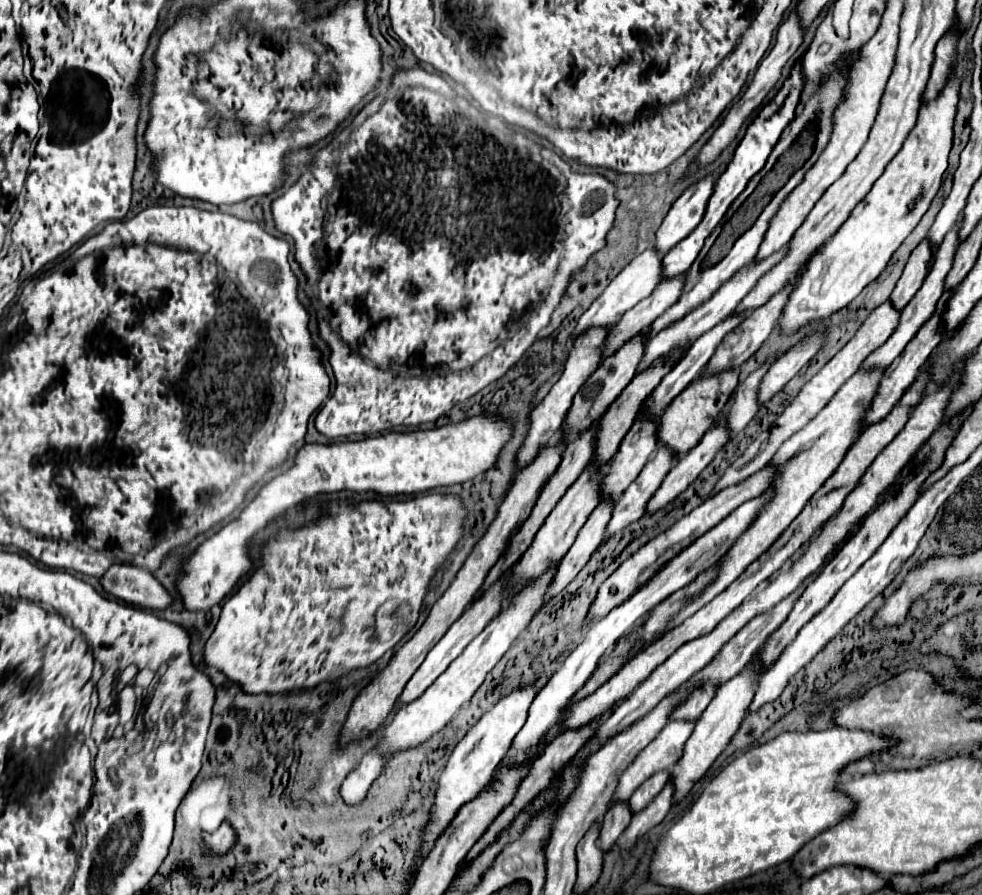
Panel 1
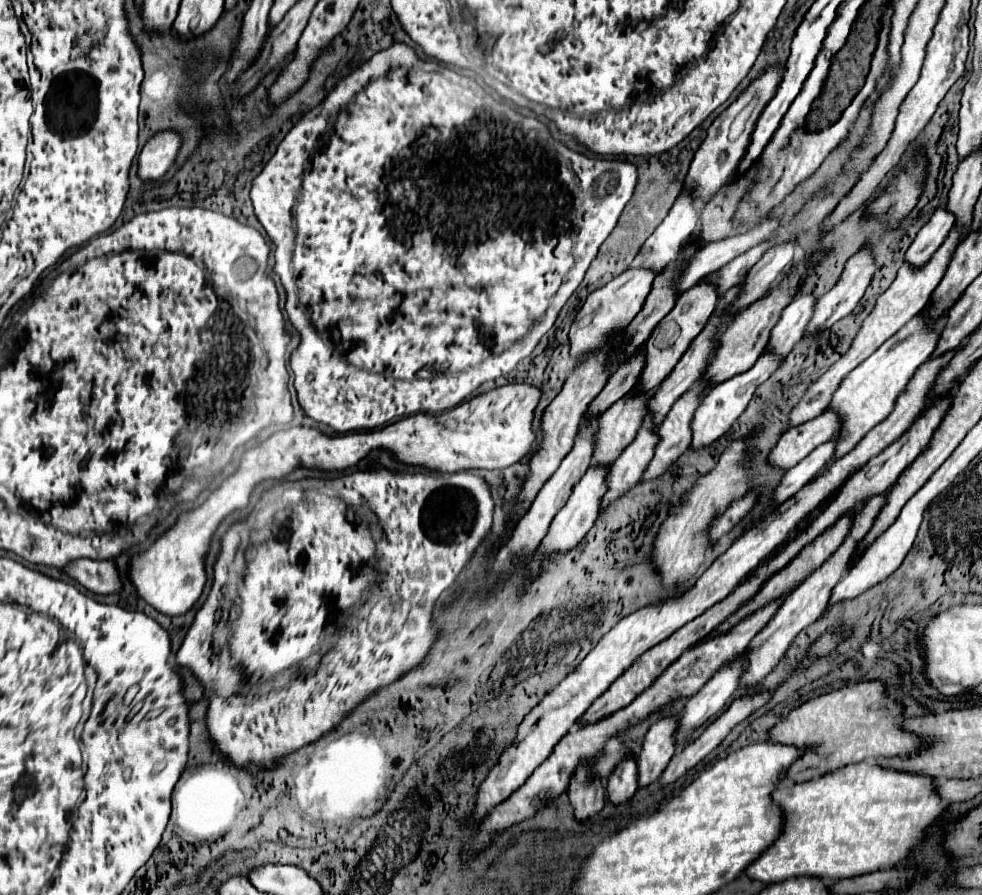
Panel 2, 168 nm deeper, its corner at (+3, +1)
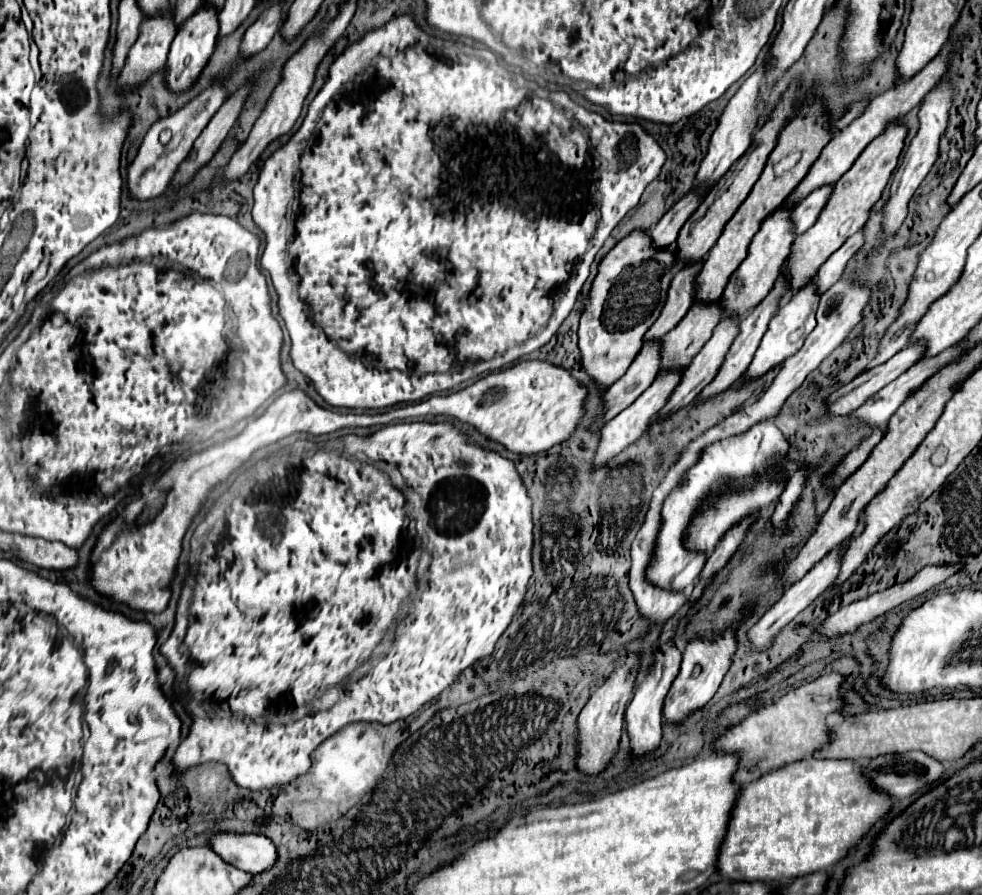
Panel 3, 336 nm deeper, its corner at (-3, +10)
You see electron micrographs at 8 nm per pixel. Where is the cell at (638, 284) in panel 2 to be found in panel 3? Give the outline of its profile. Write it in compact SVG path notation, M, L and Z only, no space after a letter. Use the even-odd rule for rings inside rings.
M694 193L684 195L662 219L660 223L650 231L650 239L652 239L652 249L660 251L664 247L670 247L676 237L678 231L682 229L682 225L686 223L686 219L690 217L692 211L696 211L696 207L700 205L700 197Z

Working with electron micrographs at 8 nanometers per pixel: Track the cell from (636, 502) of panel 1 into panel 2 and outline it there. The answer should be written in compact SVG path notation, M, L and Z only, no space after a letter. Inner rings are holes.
M702 380L700 384L690 388L684 396L680 396L680 400L676 400L672 410L660 424L658 430L660 444L656 446L656 454L642 476L644 480L654 480L656 476L662 476L688 448L688 444L692 442L690 422L694 418L696 408L700 406L700 400L704 400L708 390L710 390L710 382Z

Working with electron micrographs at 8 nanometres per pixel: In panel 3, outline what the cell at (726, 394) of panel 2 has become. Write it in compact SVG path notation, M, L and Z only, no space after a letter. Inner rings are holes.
M810 283L810 285L804 287L802 291L794 293L794 295L790 297L790 301L786 301L786 303L778 309L778 313L774 315L774 319L770 319L768 331L764 333L764 337L762 337L762 341L760 341L760 347L758 347L756 353L754 353L752 363L750 363L748 369L742 373L742 377L736 381L734 389L740 389L740 387L744 387L744 385L748 385L748 383L752 383L752 381L764 377L768 371L772 371L772 369L776 369L778 365L782 365L788 357L796 355L796 353L800 351L804 339L810 335L810 331L812 331L814 325L816 325L816 319L814 319L816 309L818 309L818 295L814 295L814 283Z

